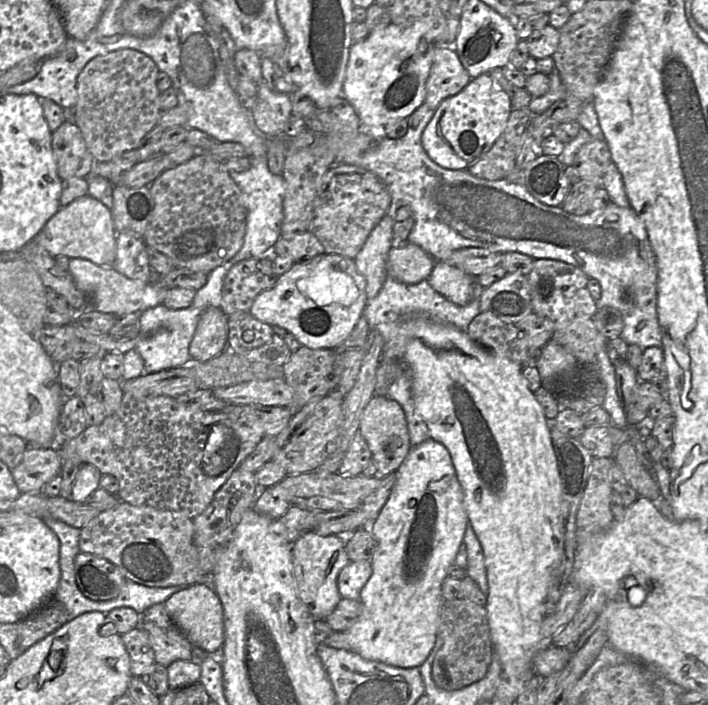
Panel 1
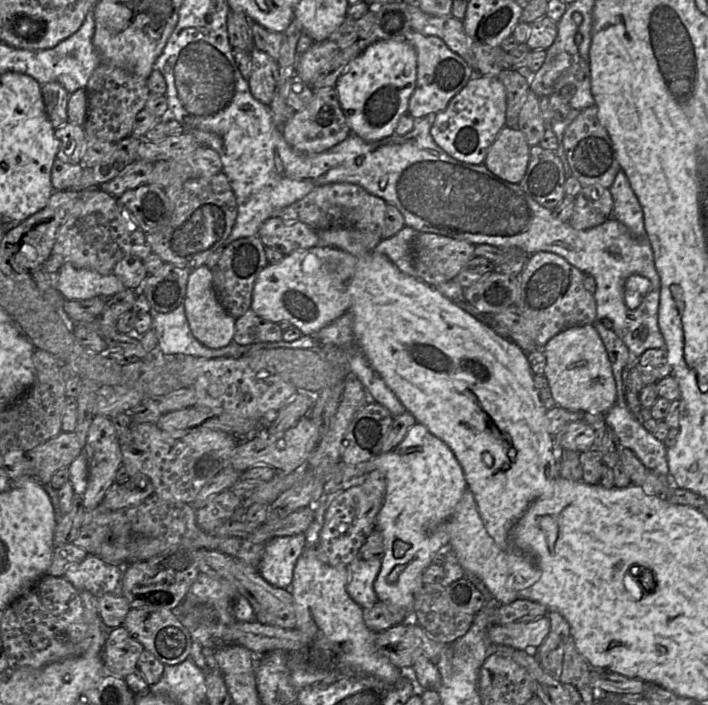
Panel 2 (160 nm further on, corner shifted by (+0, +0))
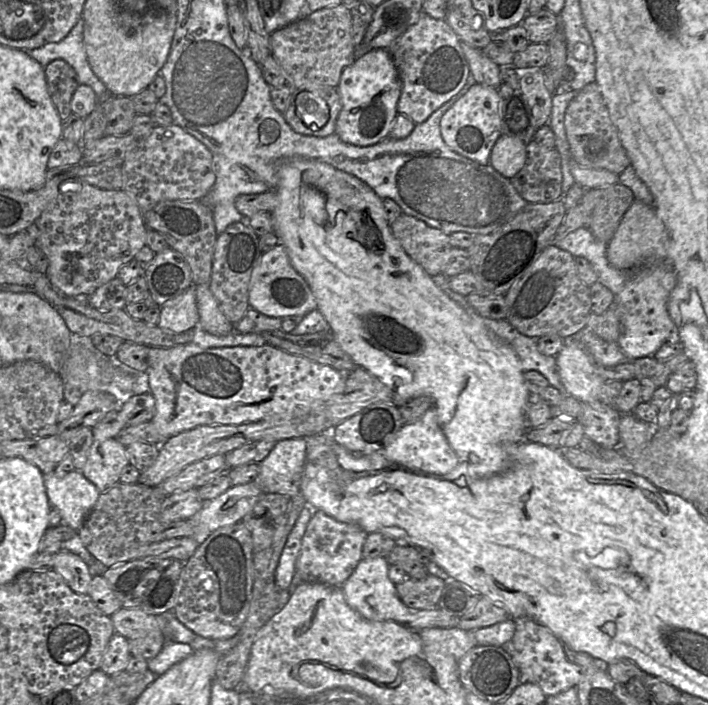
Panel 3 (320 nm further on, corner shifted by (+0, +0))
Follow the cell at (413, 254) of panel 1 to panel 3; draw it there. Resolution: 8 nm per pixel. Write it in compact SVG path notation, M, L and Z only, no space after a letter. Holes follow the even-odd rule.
M277 244L261 255L249 282L250 308L271 317L305 316L317 310L316 299L306 280L293 268L286 248Z

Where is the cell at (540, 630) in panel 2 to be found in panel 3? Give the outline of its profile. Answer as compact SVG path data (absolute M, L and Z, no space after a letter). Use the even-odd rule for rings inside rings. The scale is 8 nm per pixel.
M362 558L349 578L342 585L347 604L363 618L370 621L393 621L409 629L419 631L426 628L455 628L460 618L439 608L411 610L399 598L396 585L389 579L390 564L385 558Z

